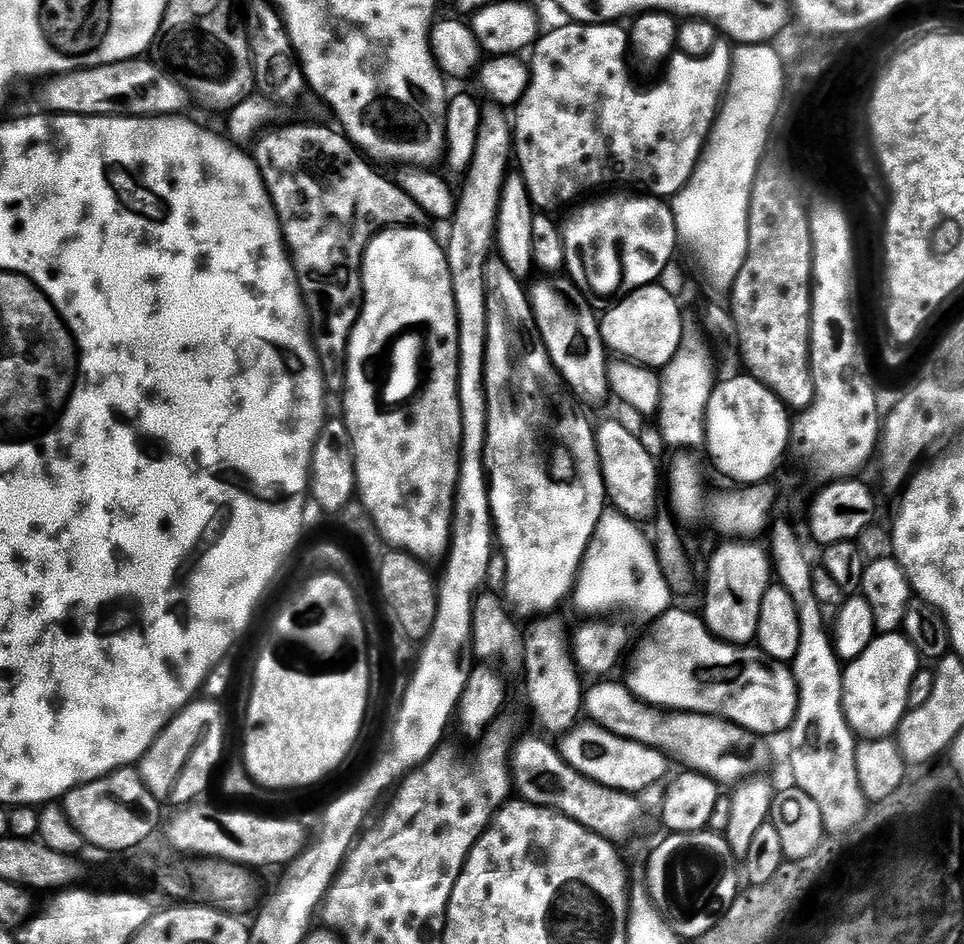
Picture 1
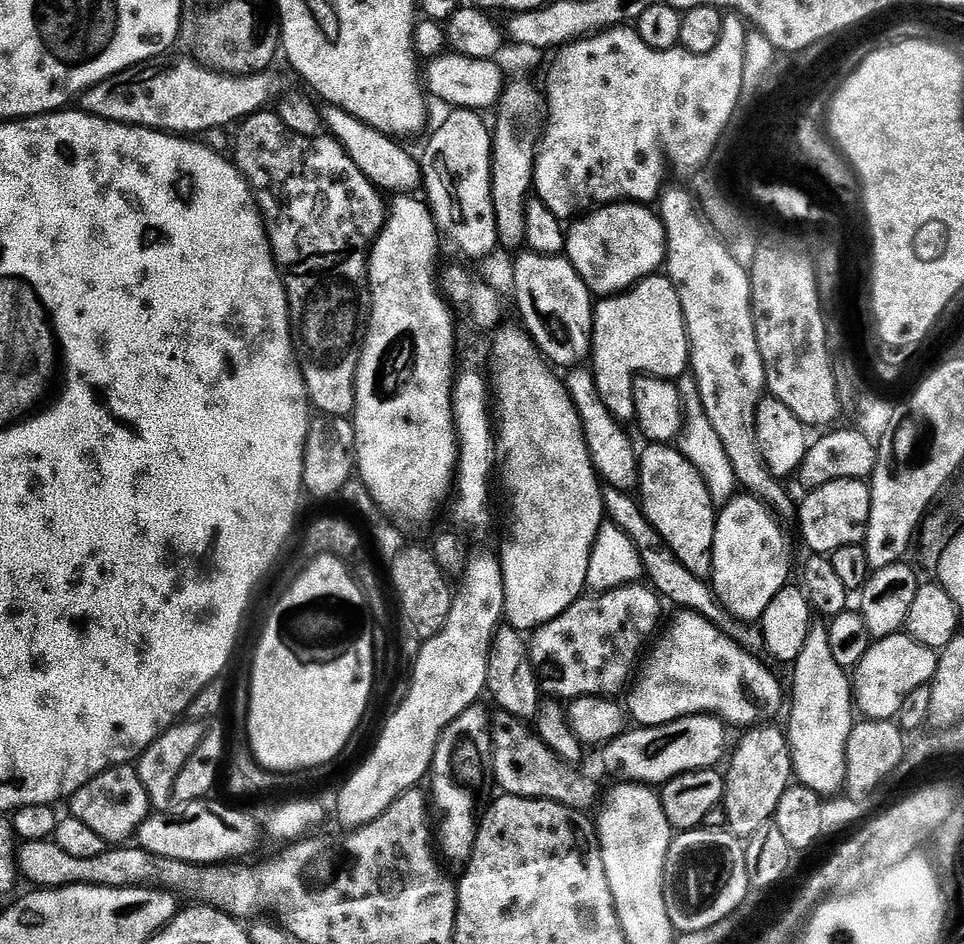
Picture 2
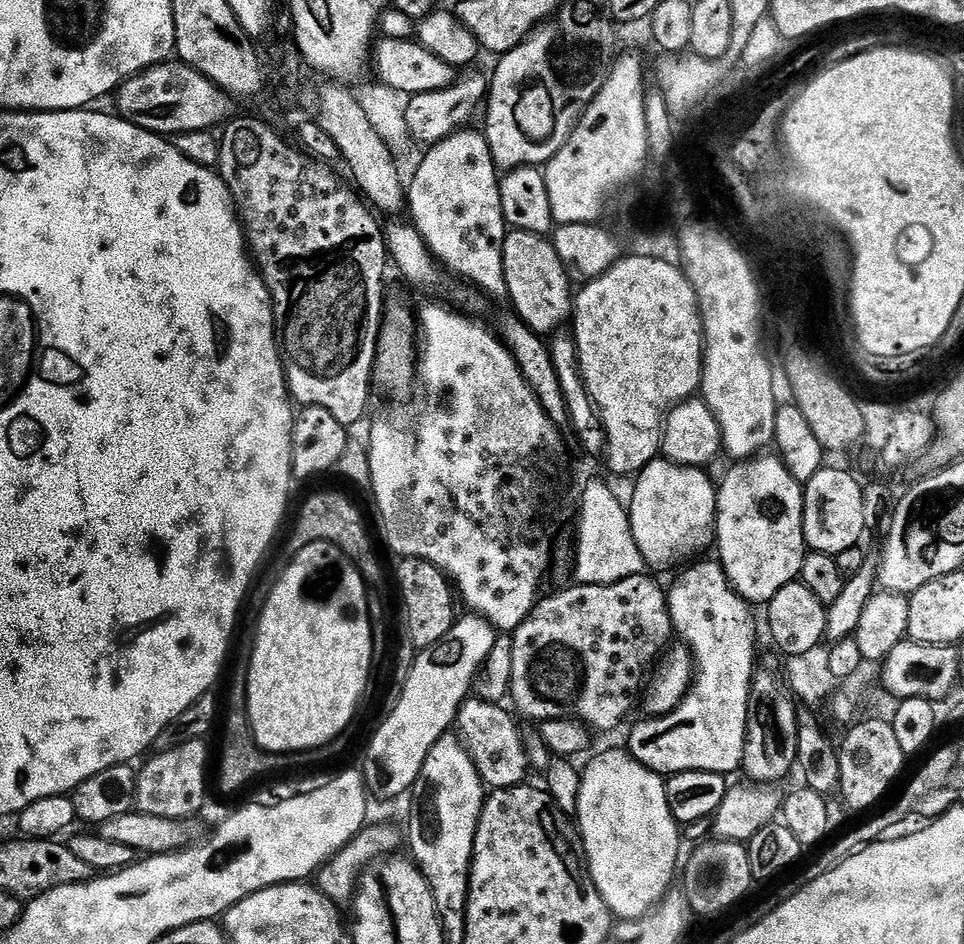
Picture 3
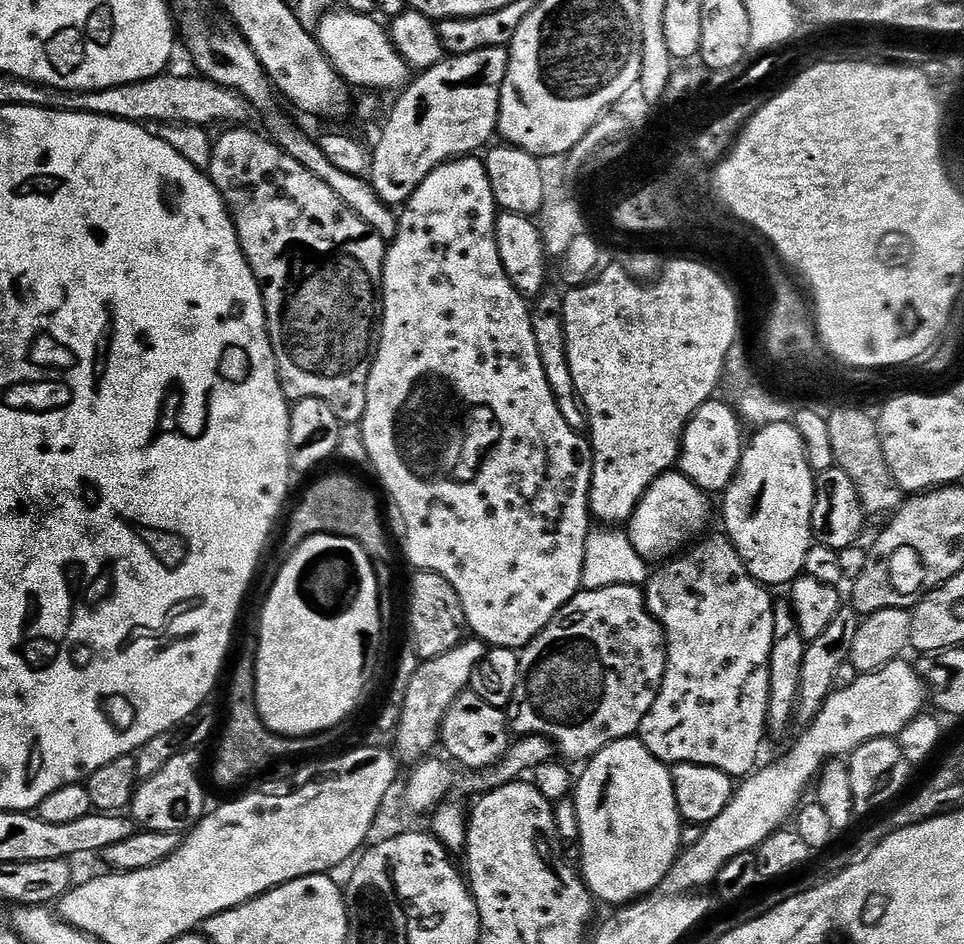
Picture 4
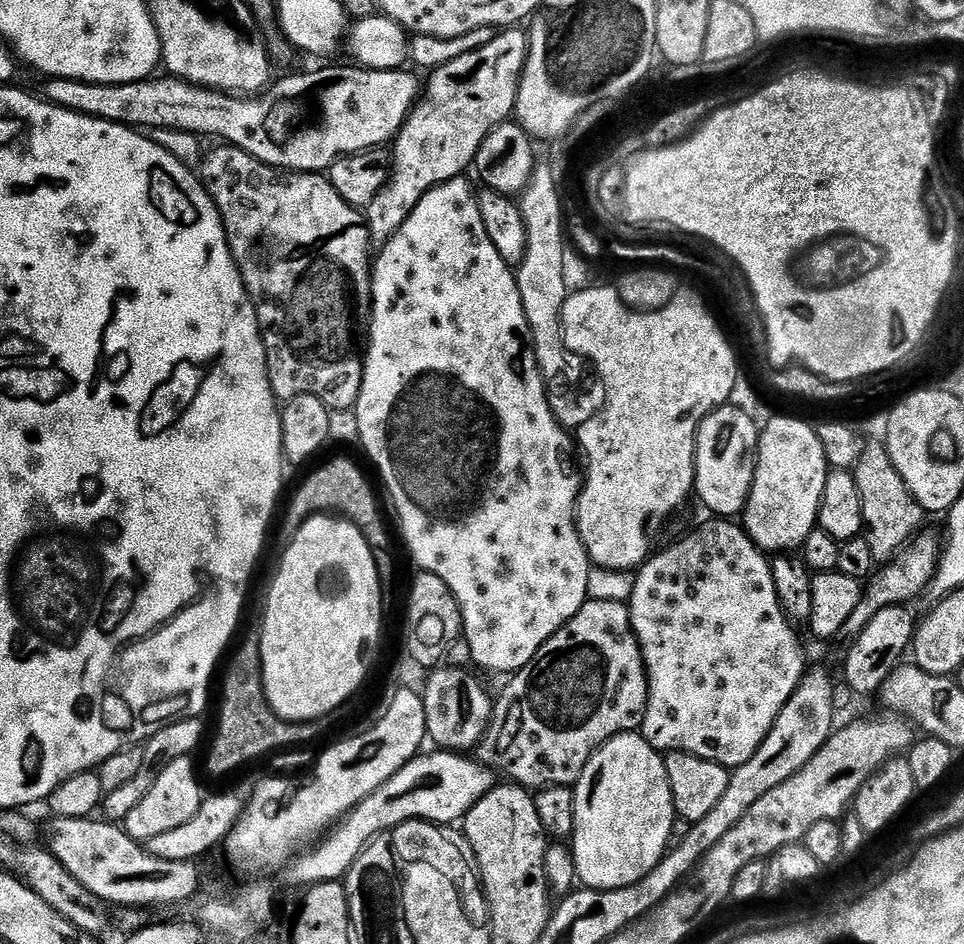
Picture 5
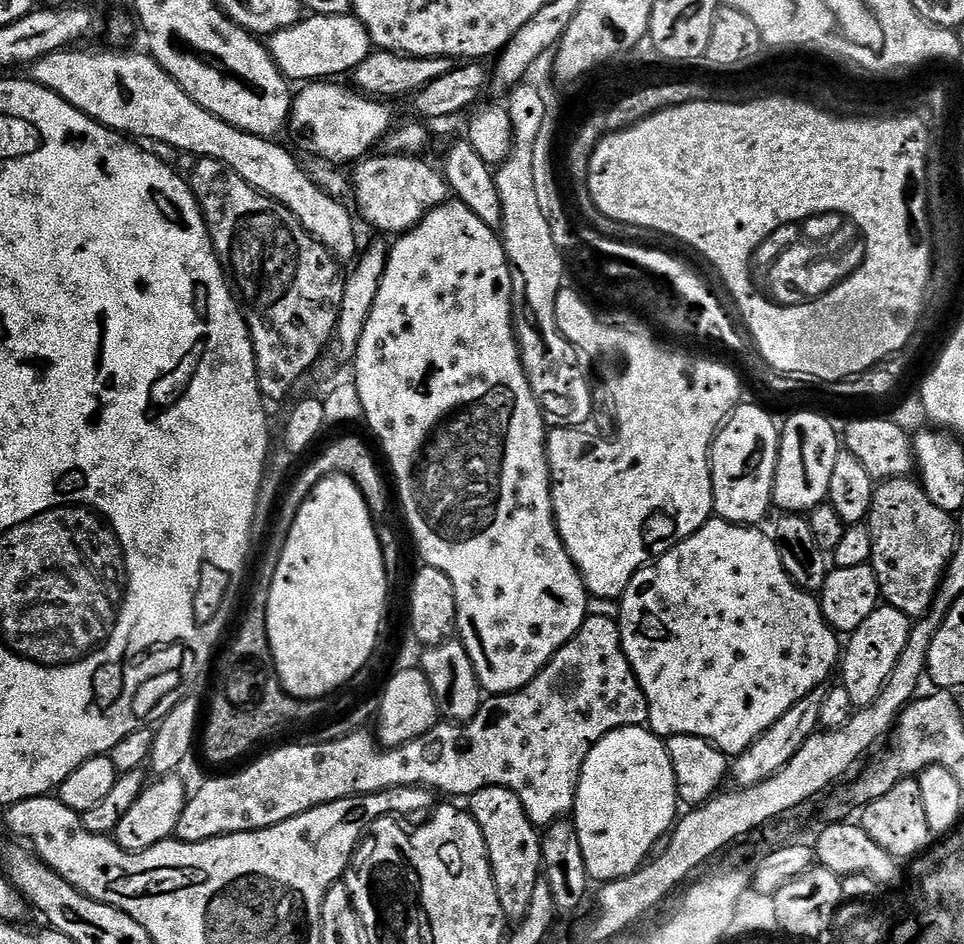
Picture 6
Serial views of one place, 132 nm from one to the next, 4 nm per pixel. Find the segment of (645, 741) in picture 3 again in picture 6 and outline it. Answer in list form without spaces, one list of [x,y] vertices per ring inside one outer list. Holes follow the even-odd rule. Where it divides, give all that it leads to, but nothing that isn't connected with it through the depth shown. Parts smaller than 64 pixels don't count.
[[[713,518],[703,524],[690,538],[678,542],[666,554],[657,556],[651,564],[645,564],[640,571],[634,574],[619,601],[620,637],[626,658],[630,662],[632,672],[638,678],[642,690],[646,694],[648,703],[647,727],[661,738],[670,736],[697,736],[703,740],[711,740],[712,745],[722,750],[725,756],[735,758],[745,752],[748,747],[766,732],[782,714],[794,706],[810,690],[821,687],[831,672],[837,667],[842,656],[842,644],[838,641],[837,633],[826,622],[824,611],[820,609],[819,599],[811,592],[803,592],[786,574],[782,566],[782,558],[778,558],[778,550],[770,538],[766,538],[763,530],[756,526],[732,524],[729,520]]]

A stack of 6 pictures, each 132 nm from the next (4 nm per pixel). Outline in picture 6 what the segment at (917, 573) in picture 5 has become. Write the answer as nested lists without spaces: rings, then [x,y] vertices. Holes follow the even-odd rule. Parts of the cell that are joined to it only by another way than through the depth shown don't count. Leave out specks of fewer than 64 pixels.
[[[824,686],[810,690],[806,698],[794,702],[794,706],[790,706],[790,710],[782,714],[782,718],[778,718],[774,726],[770,726],[745,752],[731,761],[730,776],[733,781],[736,779],[737,789],[749,788],[770,779],[774,774],[778,774],[778,770],[782,770],[782,766],[786,766],[786,762],[790,762],[790,758],[794,758],[794,754],[798,754],[806,738],[810,738],[821,727],[822,702],[826,702],[828,693],[829,689]]]

